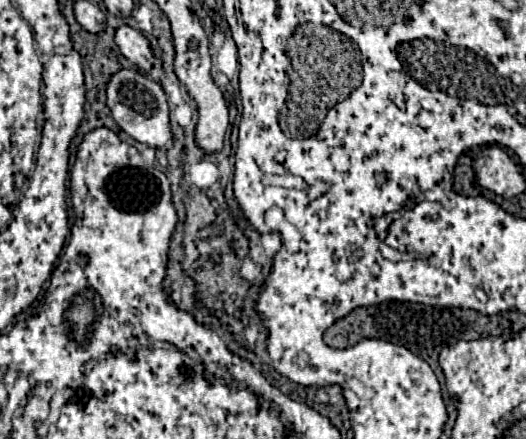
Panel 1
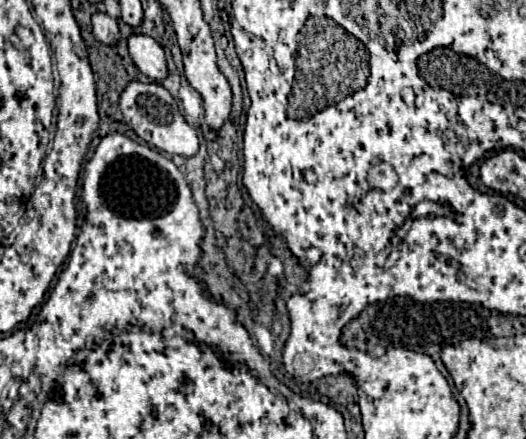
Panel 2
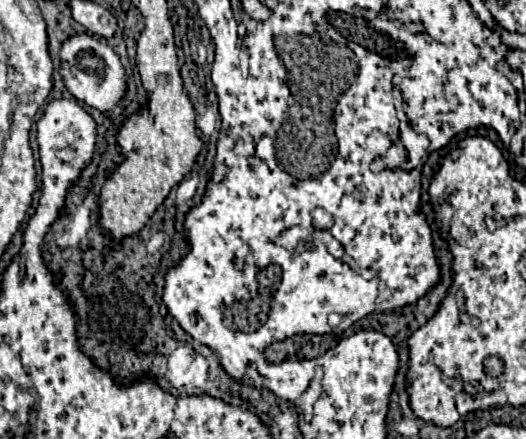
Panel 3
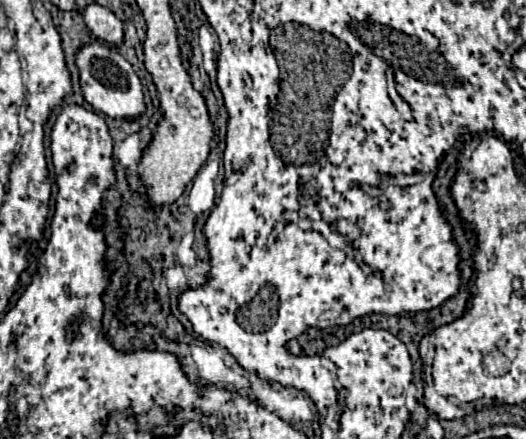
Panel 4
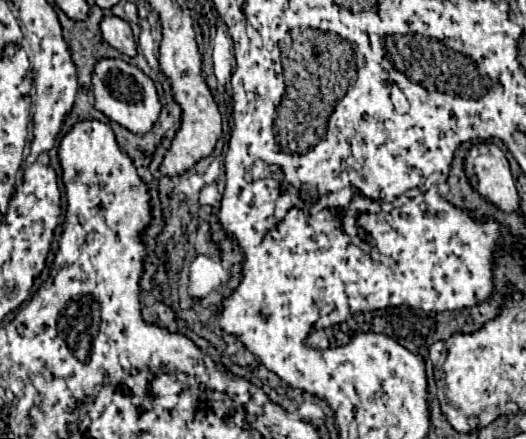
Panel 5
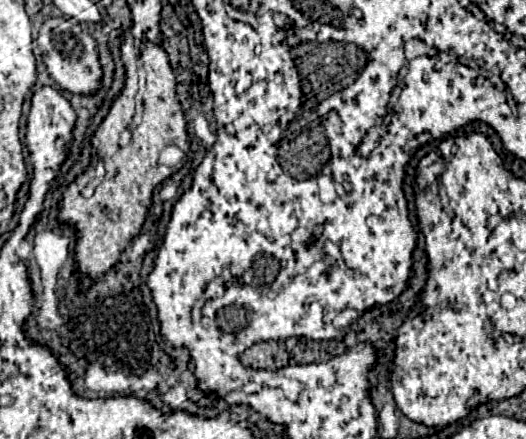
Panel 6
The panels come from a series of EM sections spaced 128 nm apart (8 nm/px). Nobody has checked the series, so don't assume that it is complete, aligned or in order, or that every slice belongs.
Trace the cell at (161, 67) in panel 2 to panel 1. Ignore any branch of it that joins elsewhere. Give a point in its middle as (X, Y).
(134, 44)

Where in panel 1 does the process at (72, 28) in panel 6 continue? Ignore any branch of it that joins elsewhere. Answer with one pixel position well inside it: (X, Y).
(138, 105)

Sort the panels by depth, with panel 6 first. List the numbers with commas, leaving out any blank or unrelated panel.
6, 3, 4, 5, 1, 2

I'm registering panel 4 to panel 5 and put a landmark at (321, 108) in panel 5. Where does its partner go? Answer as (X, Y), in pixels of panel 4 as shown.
(320, 103)

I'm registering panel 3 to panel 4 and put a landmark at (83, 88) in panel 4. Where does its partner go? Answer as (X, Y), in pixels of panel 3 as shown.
(85, 91)

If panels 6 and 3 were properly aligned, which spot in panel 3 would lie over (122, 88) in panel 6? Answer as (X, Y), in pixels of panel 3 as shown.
(123, 90)

